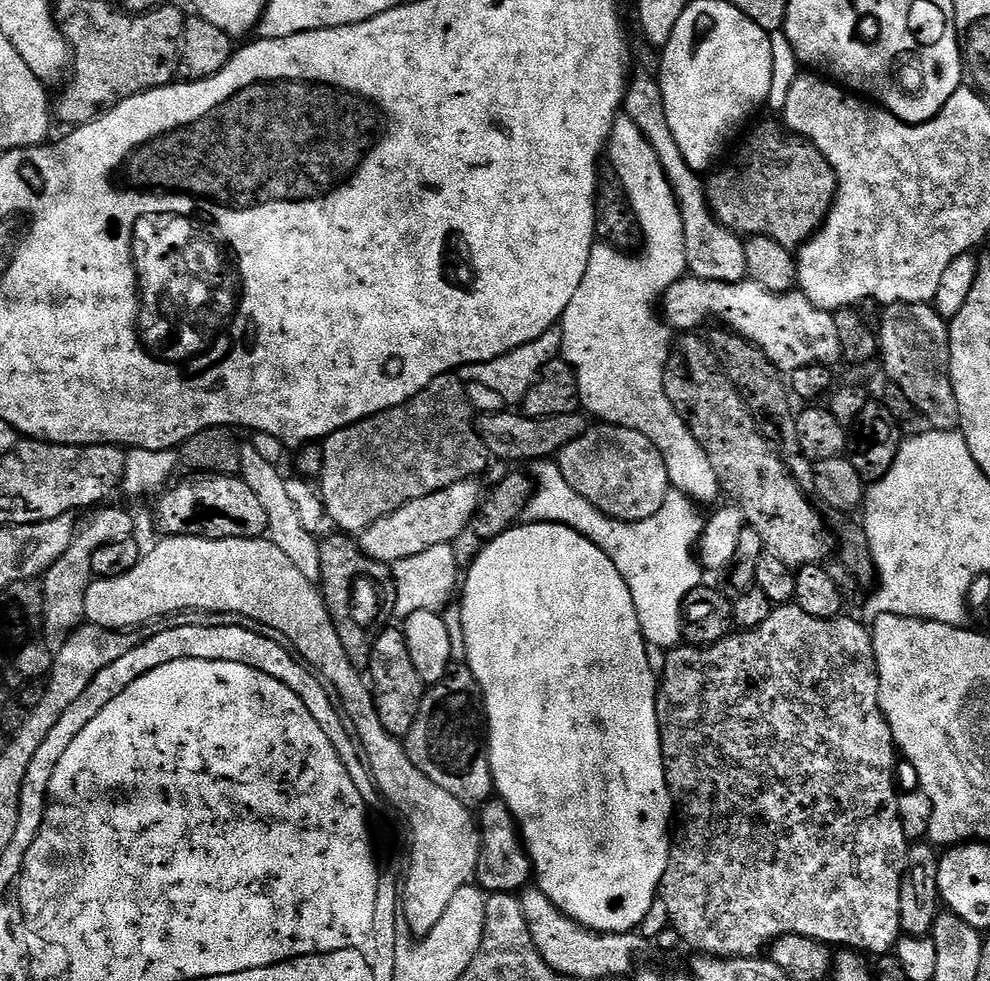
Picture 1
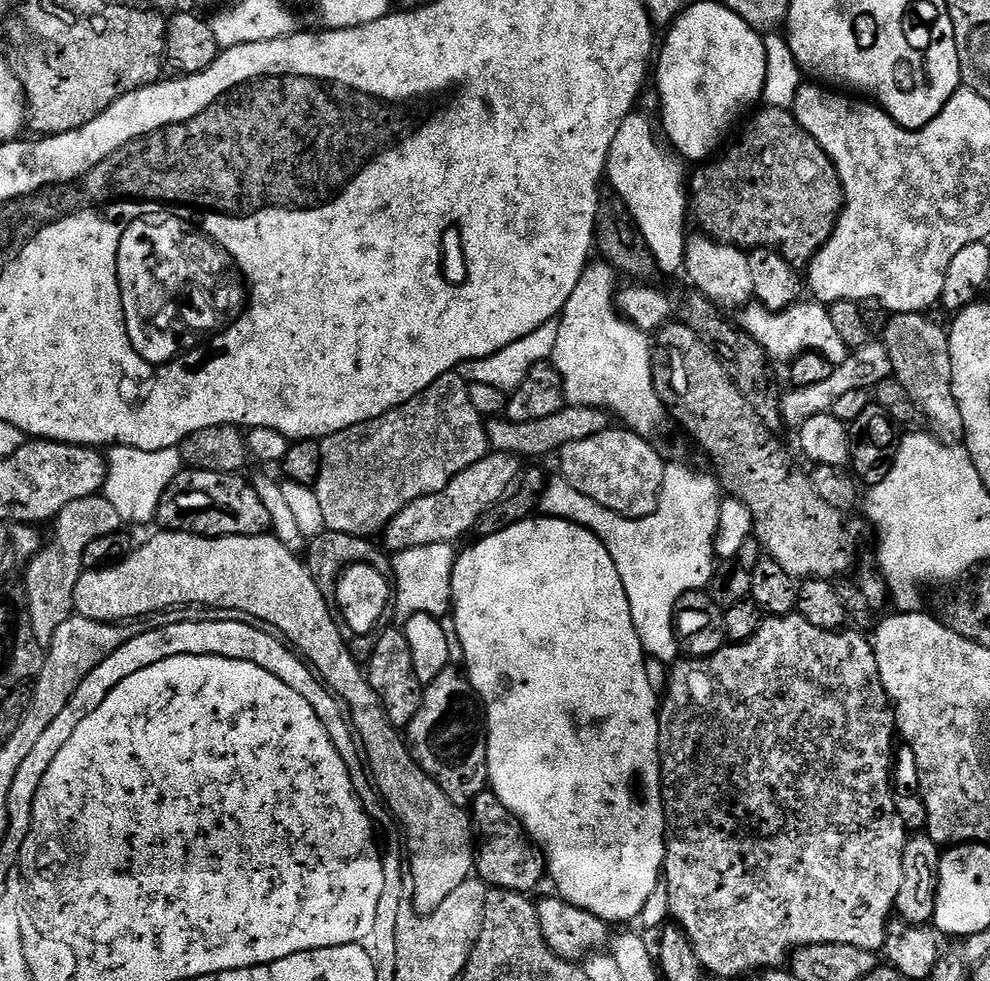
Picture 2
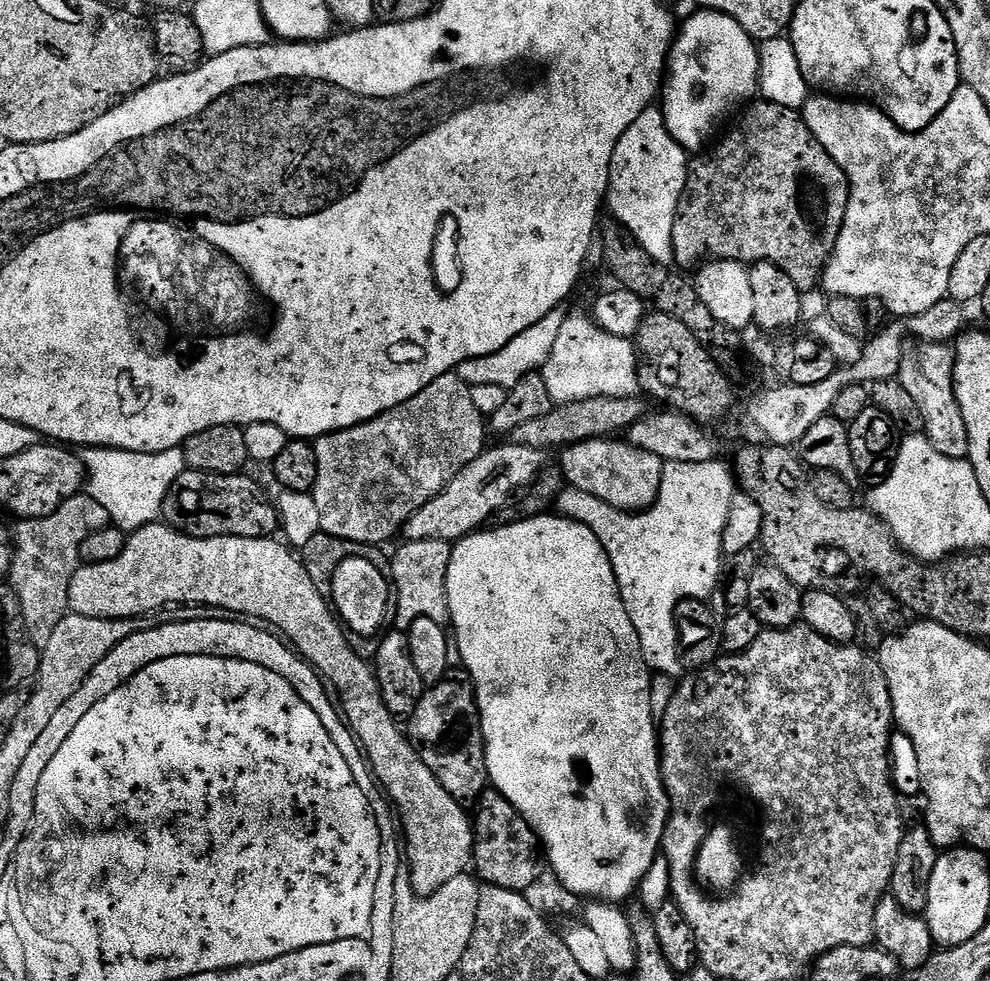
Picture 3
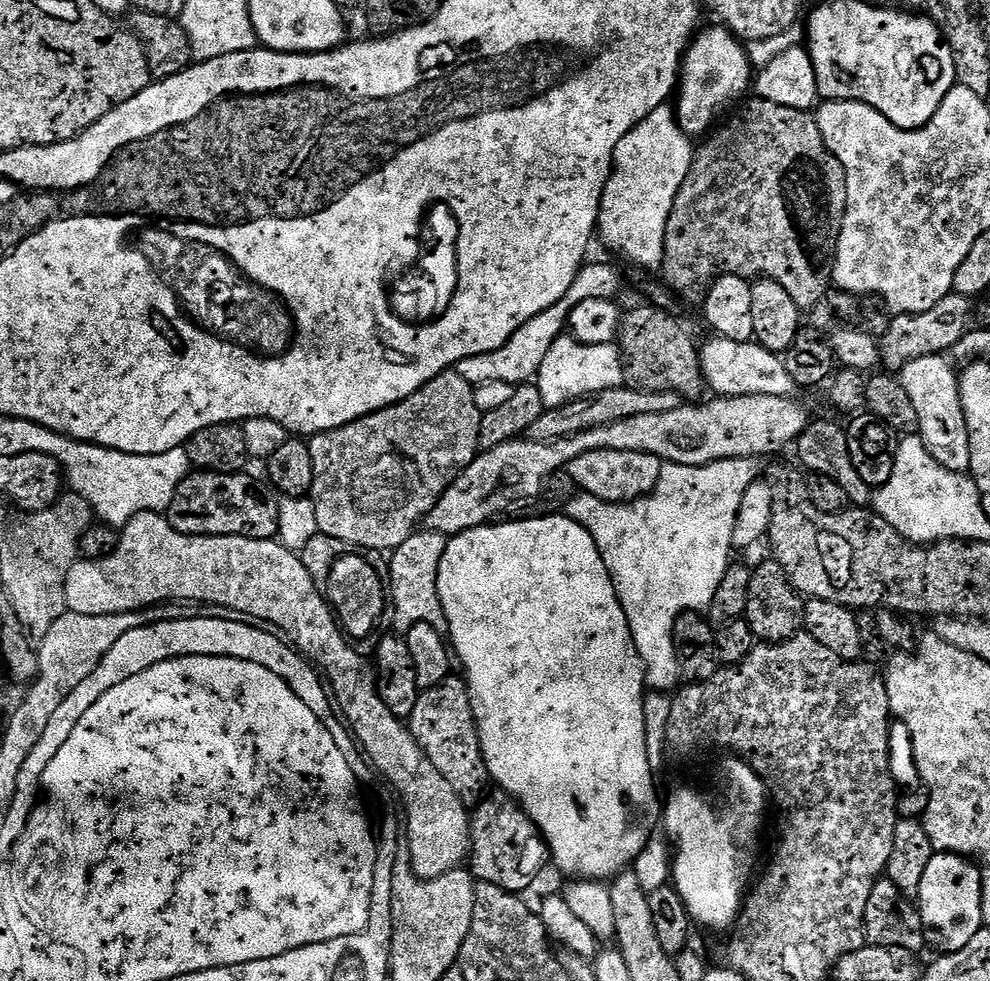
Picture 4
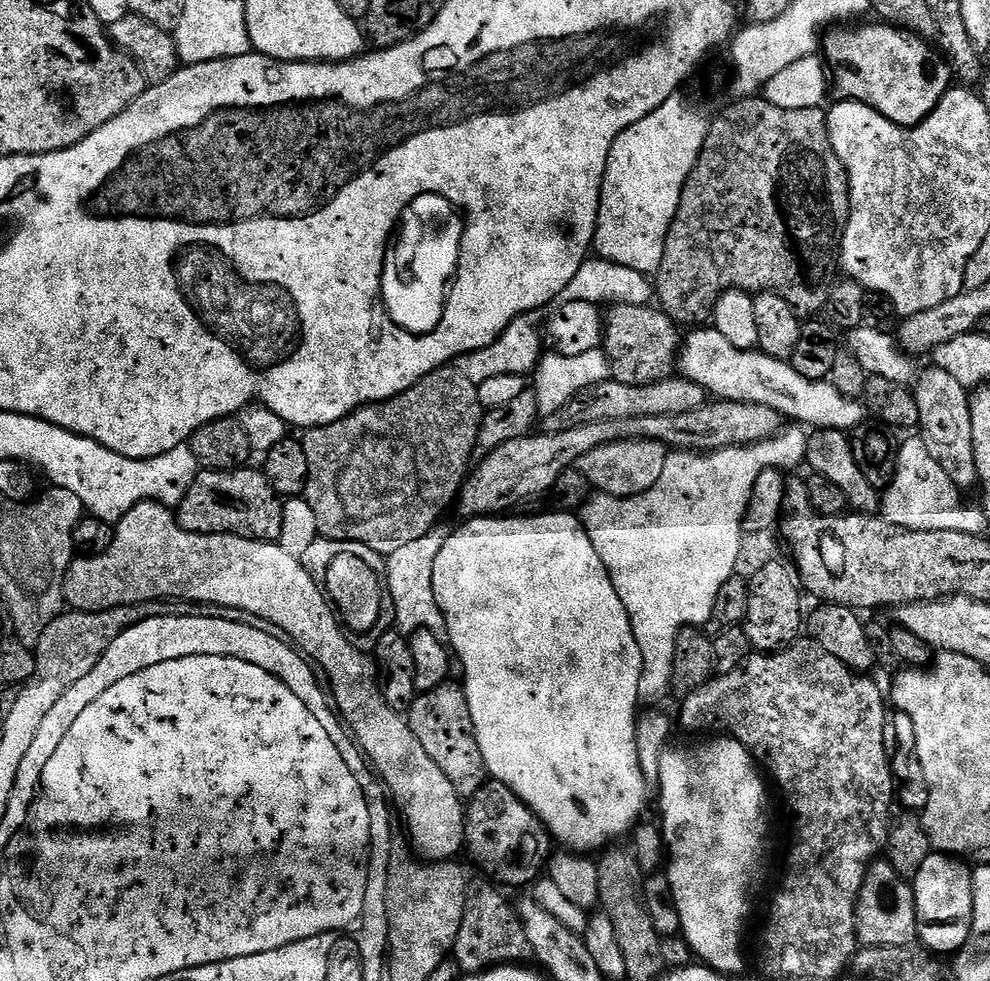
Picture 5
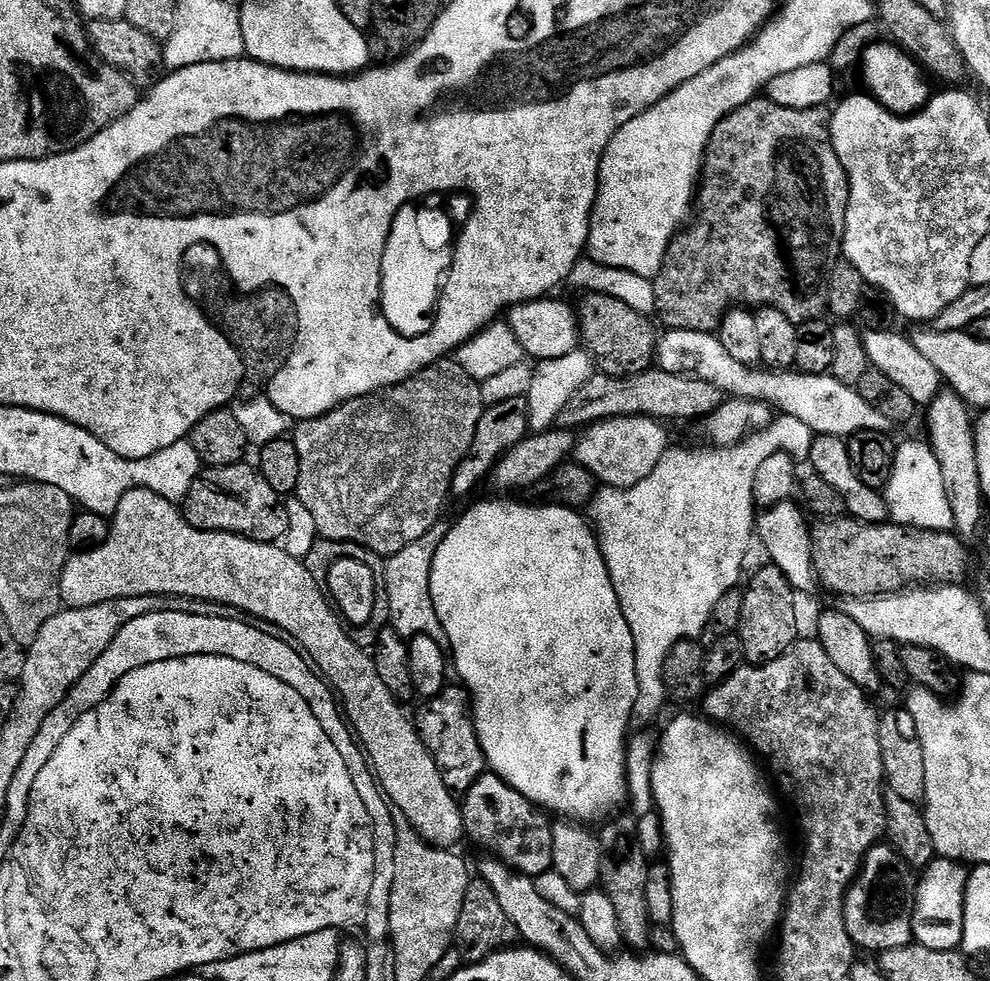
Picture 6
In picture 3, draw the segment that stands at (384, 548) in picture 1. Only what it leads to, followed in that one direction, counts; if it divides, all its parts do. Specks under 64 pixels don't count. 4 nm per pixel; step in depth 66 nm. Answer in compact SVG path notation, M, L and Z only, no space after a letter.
M500 442L497 448L489 447L481 456L474 458L462 474L458 474L422 510L415 512L404 524L402 536L405 541L446 540L455 542L483 529L488 519L499 508L504 508L512 499L529 489L536 476L546 465L545 453L539 448L518 446Z

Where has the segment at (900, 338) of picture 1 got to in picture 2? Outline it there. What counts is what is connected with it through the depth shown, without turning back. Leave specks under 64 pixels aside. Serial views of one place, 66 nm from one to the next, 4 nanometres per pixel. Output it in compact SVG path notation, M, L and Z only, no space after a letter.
M897 312L891 317L892 321L885 326L882 339L890 354L892 376L898 382L902 382L906 394L910 394L910 398L918 406L920 413L924 415L931 435L941 440L943 444L960 444L965 439L964 423L962 422L962 410L958 410L958 402L952 393L952 363L950 362L948 334L943 327L940 329L930 317L931 315L923 312Z

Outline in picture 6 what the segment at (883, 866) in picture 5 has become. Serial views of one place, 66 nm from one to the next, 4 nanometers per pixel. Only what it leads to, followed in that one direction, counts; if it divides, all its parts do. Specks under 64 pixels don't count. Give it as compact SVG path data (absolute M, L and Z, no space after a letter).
M888 842L875 844L860 865L860 873L844 899L846 930L857 949L873 954L913 943L912 915L918 876Z

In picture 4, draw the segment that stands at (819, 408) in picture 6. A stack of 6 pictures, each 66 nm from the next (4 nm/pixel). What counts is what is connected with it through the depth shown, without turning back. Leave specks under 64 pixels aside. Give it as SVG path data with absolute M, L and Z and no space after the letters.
M725 336L711 338L700 348L700 368L704 371L704 380L716 396L745 396L746 394L774 394L792 396L797 391L796 383L790 378L783 359L777 353L766 350L755 342L734 342Z

